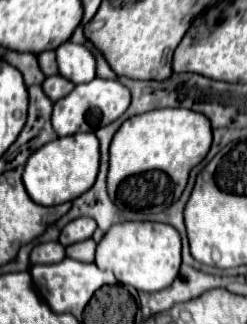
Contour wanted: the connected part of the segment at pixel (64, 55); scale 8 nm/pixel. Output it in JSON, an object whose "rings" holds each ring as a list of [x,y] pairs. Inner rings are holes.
{"rings":[[[64,42],[58,50],[56,50],[56,58],[58,58],[58,68],[60,74],[64,78],[68,78],[74,84],[80,82],[90,82],[96,74],[96,62],[92,52],[82,46],[82,44],[74,44],[74,42]]]}

